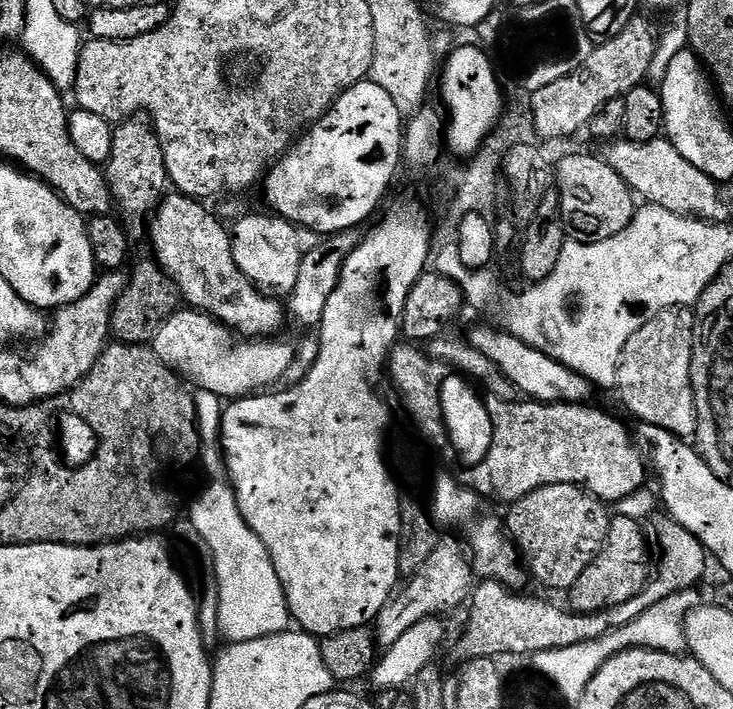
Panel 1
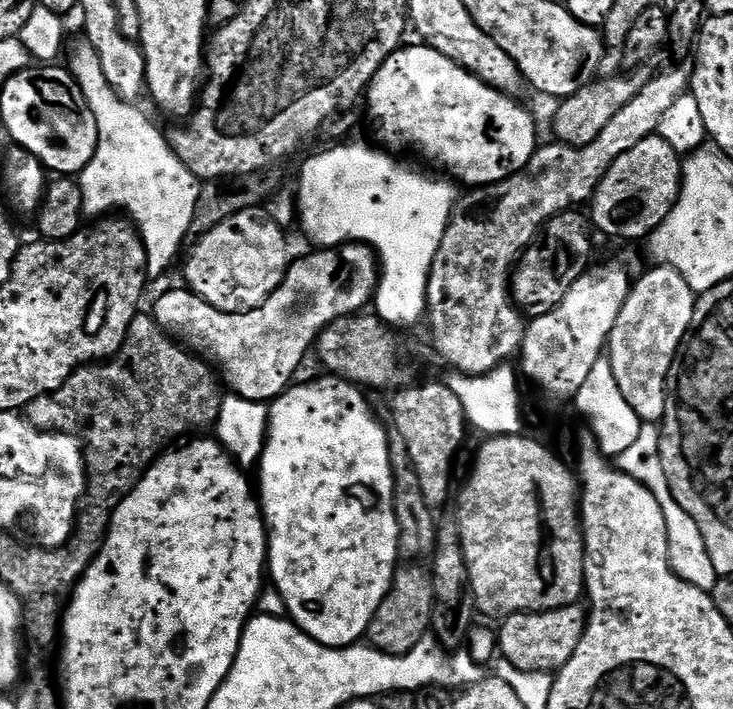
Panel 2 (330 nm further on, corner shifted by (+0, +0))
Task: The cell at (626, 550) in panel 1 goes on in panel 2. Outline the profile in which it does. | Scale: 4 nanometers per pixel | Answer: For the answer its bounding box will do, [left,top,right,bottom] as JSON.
[498,603,586,673]

